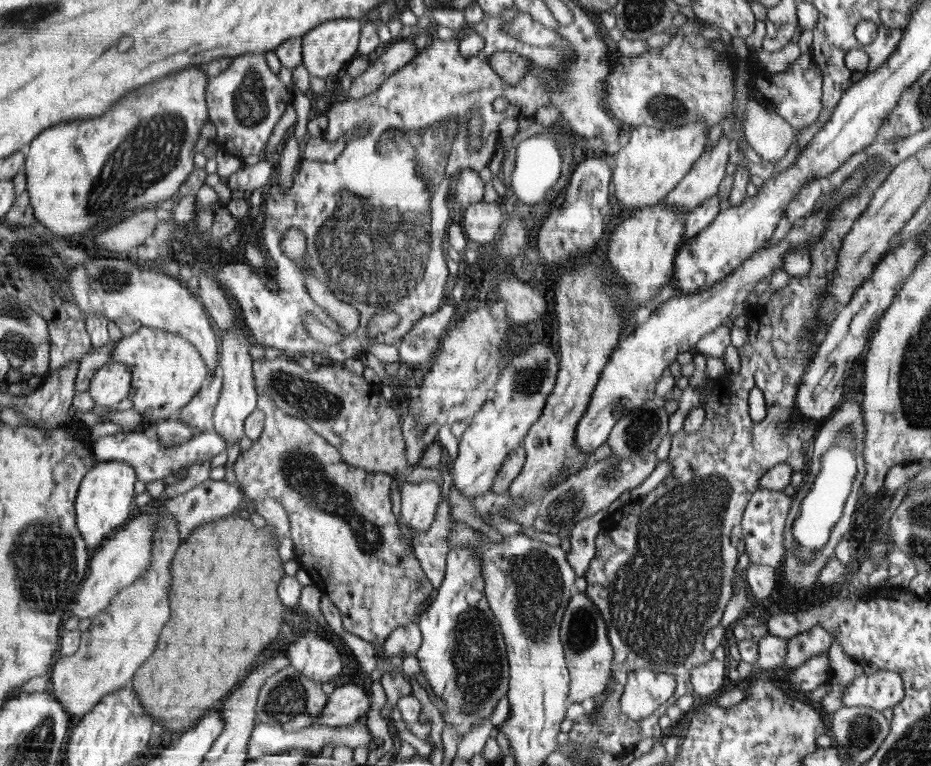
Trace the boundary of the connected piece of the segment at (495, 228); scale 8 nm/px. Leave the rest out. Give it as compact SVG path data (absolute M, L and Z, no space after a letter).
M500 201L482 202L468 206L459 221L468 242L486 244L497 237L503 223L505 209Z

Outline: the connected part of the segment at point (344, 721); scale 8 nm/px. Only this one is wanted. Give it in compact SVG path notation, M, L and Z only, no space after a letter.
M354 684L335 689L328 697L328 703L316 725L352 726L356 721L363 720L370 710L368 698L362 687Z

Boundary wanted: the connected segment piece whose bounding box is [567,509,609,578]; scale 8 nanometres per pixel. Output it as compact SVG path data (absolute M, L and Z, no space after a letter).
M608 509L601 510L597 514L578 521L570 531L569 540L572 548L567 557L576 578L585 578L590 560L594 558L596 535L602 531L600 524L608 515Z

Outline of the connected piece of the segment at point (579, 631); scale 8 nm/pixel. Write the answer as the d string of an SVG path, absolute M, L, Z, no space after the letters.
M575 590L562 621L561 640L571 672L571 688L568 690L570 703L594 699L612 684L610 666L613 666L612 658L615 658L615 652L612 652L608 628L602 620L602 614L590 599L586 592Z

